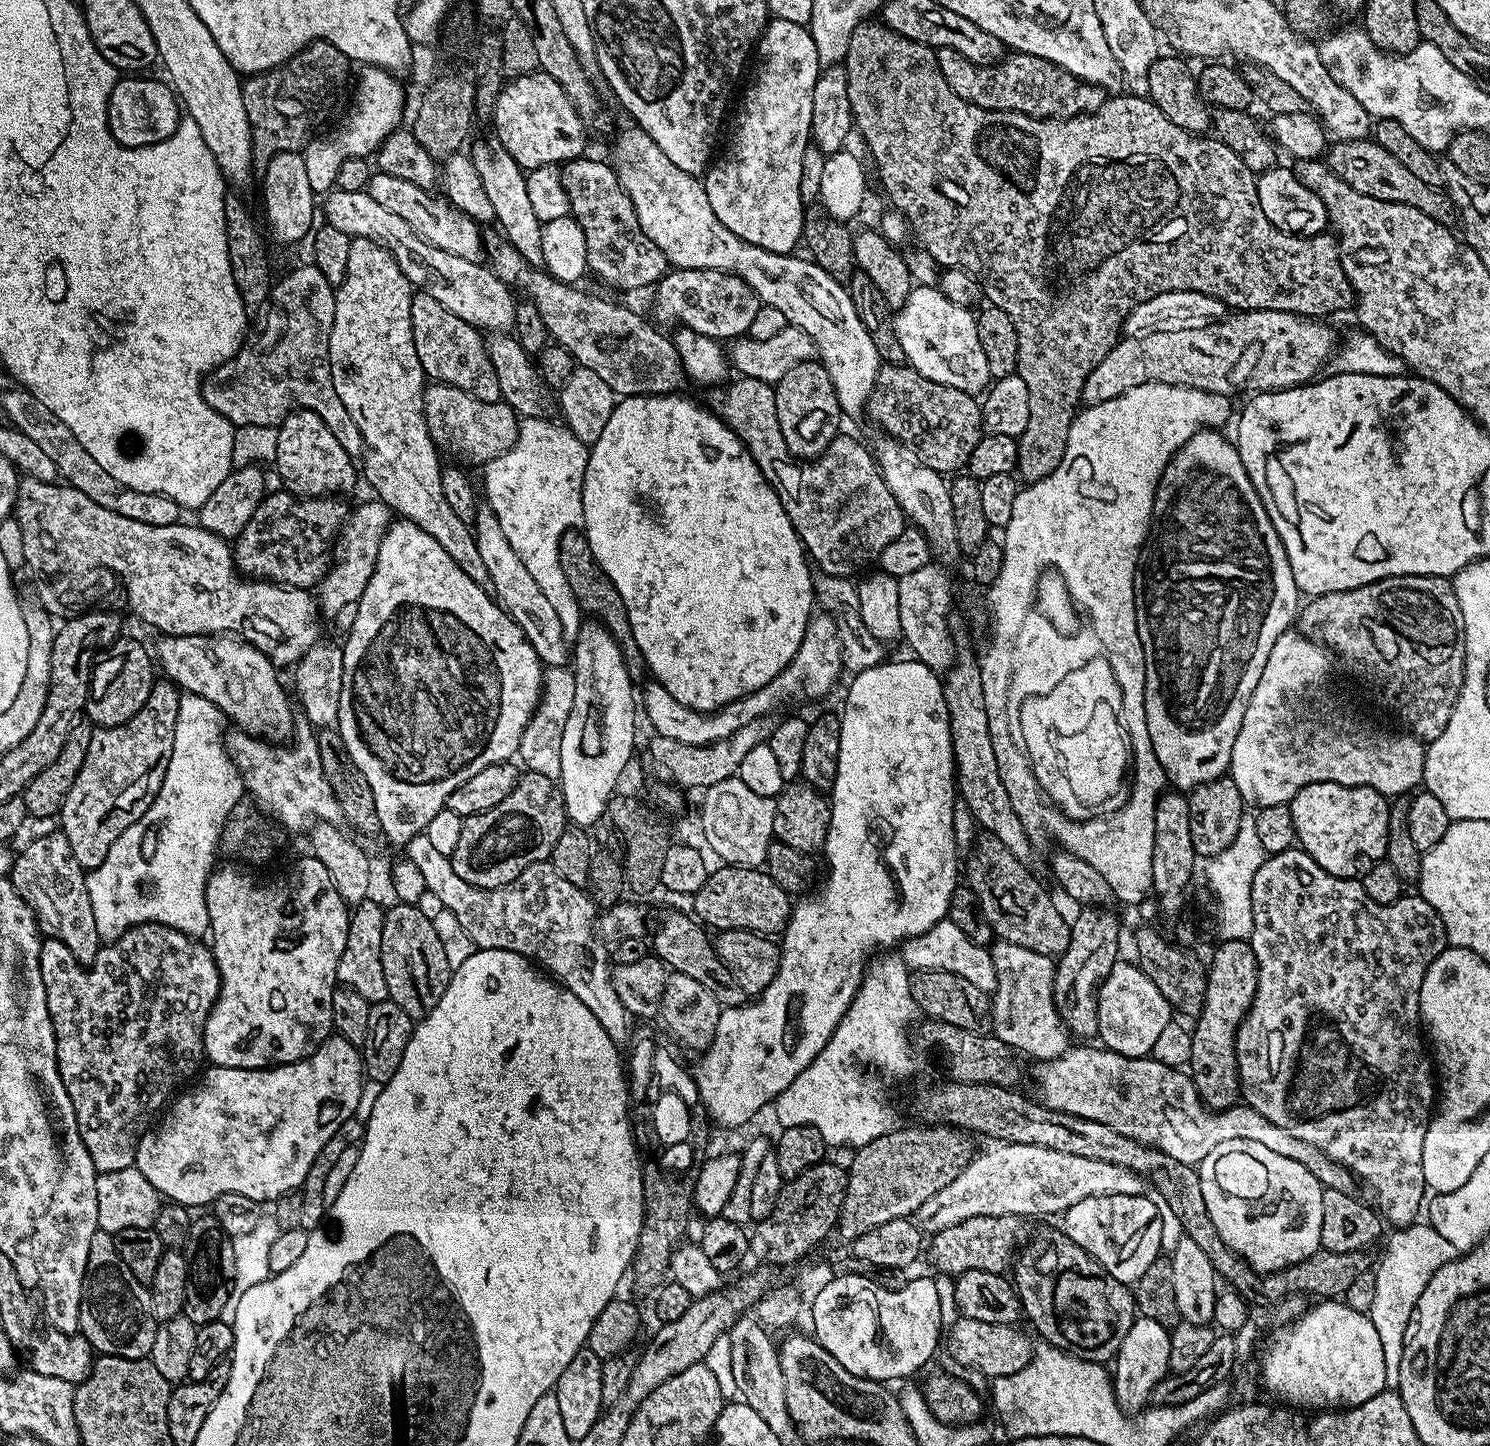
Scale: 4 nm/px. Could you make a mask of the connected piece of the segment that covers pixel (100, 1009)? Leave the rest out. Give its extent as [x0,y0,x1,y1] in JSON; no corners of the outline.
[41,924,220,1173]

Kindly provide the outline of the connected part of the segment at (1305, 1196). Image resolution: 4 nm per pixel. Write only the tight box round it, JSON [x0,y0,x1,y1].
[1198,1140,1325,1274]

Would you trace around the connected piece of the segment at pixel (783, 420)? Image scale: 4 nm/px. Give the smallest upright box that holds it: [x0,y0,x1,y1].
[774,360,842,461]

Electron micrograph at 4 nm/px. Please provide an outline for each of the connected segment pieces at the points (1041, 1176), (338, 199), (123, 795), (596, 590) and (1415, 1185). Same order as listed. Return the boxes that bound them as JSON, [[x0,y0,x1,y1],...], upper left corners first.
[[915,1142,1146,1234],[322,190,517,332],[58,679,181,870],[558,530,646,682],[1236,846,1446,1229]]

